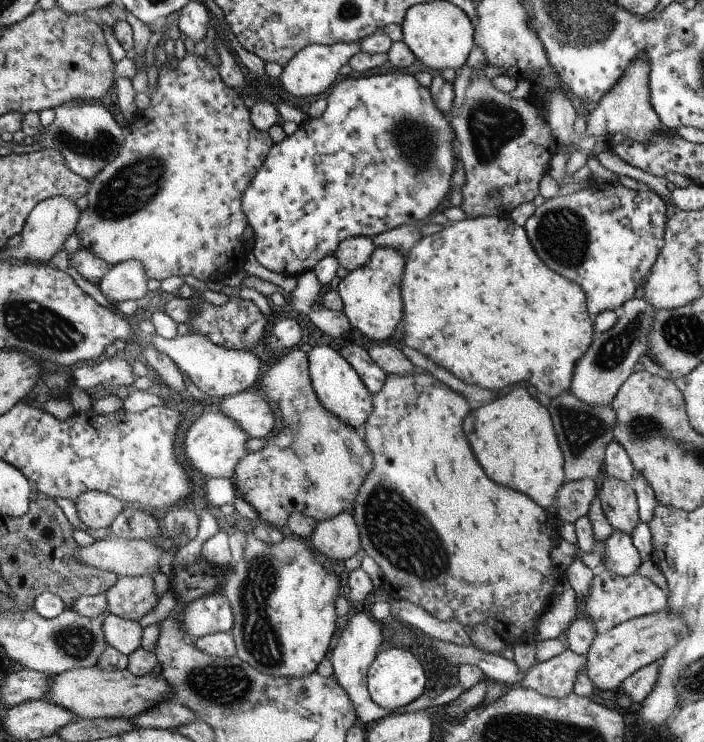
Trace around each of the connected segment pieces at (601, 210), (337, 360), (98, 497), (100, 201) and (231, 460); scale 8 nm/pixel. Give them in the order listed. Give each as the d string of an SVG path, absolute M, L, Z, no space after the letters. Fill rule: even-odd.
M620 183L610 186L594 184L594 187L575 194L546 199L523 228L541 262L583 289L588 315L594 318L605 311L618 311L634 297L639 284L643 282L644 286L665 246L666 212L667 202L647 187L634 191Z
M328 344L314 346L307 353L311 384L320 403L337 419L349 423L354 428L362 428L373 410L372 395L365 388L354 368Z
M89 491L75 501L78 517L93 529L110 527L126 504L118 497L101 491Z
M183 43L174 54L174 58L179 63L178 68L172 70L164 62L162 72L158 76L156 90L152 94L149 90L147 92L151 101L150 107L145 112L135 115L126 125L124 145L119 156L89 182L88 208L82 212L75 233L80 238L80 244L84 249L94 250L96 256L103 258L110 266L131 259L139 261L143 265L148 279L162 281L171 276L193 276L205 283L221 281L228 274L234 274L244 267L247 251L242 244L242 233L246 228L247 221L241 208L241 197L251 184L253 176L266 161L274 143L268 133L259 132L254 128L250 119L250 110L244 105L244 99L238 96L239 92L228 88L221 80L218 70L213 68L205 58L198 58L194 54L192 46Z
M213 407L212 410L207 411L194 421L192 426L186 430L184 434L184 454L186 455L186 462L190 468L196 469L202 476L212 479L215 477L232 479L234 477L234 470L244 456L248 452L244 444L250 438L239 425L230 418L221 414L221 411Z

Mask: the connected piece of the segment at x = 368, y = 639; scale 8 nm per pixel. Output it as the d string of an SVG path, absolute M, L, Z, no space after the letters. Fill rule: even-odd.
M360 608L348 616L346 629L337 640L336 648L332 650L332 656L330 656L333 667L332 676L351 701L358 723L363 726L373 721L376 722L385 716L386 710L375 704L370 697L367 688L367 671L383 642L380 626L369 616L369 612Z

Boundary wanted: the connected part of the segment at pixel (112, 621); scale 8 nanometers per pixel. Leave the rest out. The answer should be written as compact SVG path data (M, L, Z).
M110 614L104 622L103 632L107 644L124 655L132 655L141 648L143 628L138 621L126 621Z

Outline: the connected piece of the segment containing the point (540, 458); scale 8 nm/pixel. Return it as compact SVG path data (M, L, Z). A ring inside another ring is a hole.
M514 388L506 396L490 402L486 406L480 406L476 410L470 410L468 416L464 418L463 426L474 456L478 458L480 466L494 482L530 496L546 511L556 503L557 493L562 488L565 477L563 453L558 445L553 421L547 408L532 398L526 388Z

